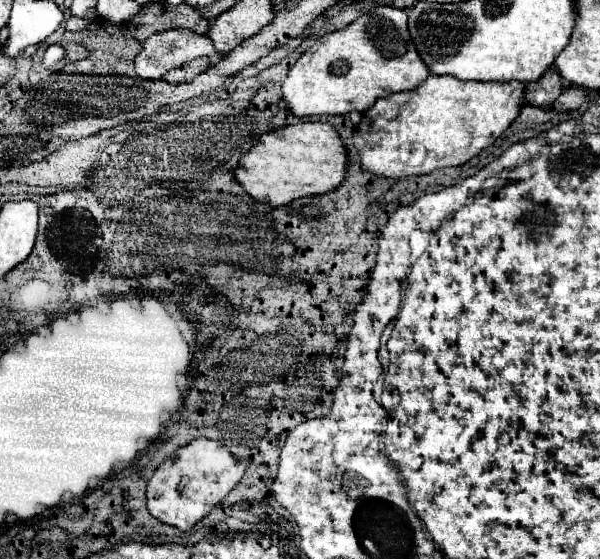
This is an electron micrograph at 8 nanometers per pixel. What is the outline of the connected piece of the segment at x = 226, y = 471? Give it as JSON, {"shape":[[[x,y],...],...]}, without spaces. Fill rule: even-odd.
{"shape":[[[198,438],[172,452],[154,472],[146,486],[148,512],[178,530],[190,530],[202,520],[244,476],[248,462],[236,462],[234,456],[216,440]]]}

